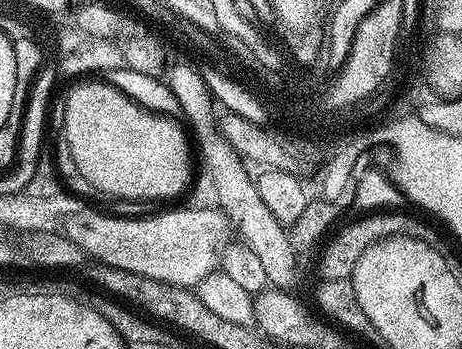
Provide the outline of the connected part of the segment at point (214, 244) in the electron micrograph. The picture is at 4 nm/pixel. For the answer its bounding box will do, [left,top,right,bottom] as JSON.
[80,206,230,288]

